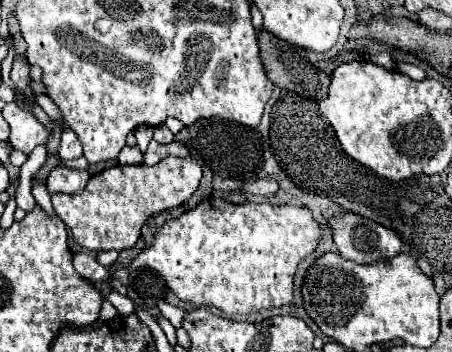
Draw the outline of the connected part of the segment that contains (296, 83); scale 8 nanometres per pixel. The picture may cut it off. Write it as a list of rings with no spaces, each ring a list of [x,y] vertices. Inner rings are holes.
[[[260,29],[260,33],[258,33],[258,45],[260,45],[260,59],[262,59],[262,65],[264,65],[264,71],[266,71],[268,79],[274,85],[278,85],[280,89],[288,89],[288,91],[294,91],[298,95],[316,99],[316,101],[320,101],[326,95],[330,75],[326,75],[318,67],[314,67],[308,61],[304,49],[300,49],[296,45],[290,45],[288,41],[278,39],[276,35],[272,35],[266,29]]]

